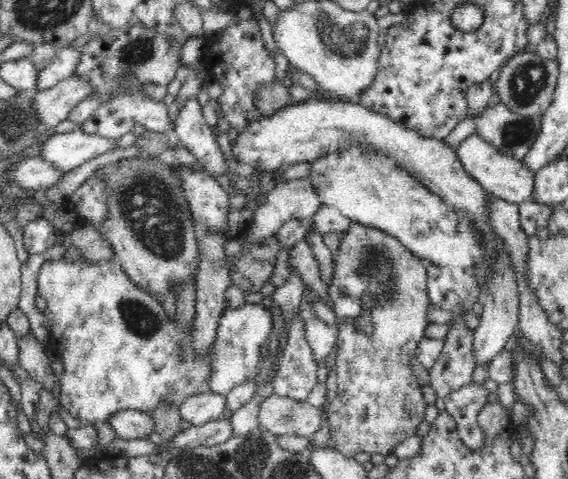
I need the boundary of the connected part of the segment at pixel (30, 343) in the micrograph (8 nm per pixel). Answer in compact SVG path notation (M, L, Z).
M28 333L18 342L19 364L30 374L30 377L43 385L44 390L50 390L53 396L60 400L61 384L51 370L50 362L45 354L43 344L40 344L34 334Z

